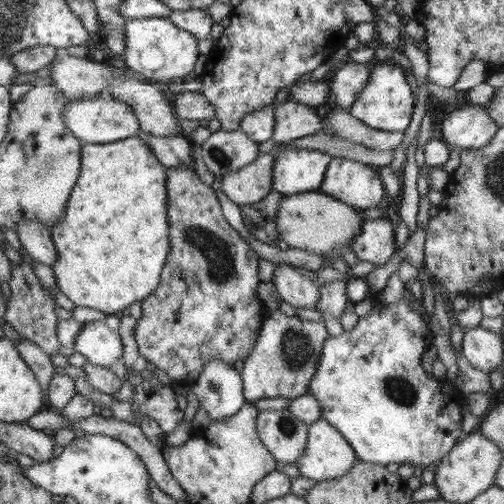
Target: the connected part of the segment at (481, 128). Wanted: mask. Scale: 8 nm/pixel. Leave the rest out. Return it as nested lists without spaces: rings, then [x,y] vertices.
[[[485,105],[460,106],[442,120],[442,140],[451,147],[484,148],[501,126],[488,115]]]

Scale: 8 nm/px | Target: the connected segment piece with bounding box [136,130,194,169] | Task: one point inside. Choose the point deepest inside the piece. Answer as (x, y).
(172, 151)

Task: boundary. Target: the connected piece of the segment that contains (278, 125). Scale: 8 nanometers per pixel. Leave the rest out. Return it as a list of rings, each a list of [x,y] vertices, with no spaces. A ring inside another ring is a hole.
[[[280,99],[275,103],[272,140],[276,145],[320,131],[322,131],[320,110],[288,99]]]

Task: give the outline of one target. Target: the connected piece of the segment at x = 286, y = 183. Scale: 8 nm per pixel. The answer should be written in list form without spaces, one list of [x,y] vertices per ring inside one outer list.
[[[316,149],[282,150],[274,162],[272,190],[283,195],[318,191],[332,159]]]

